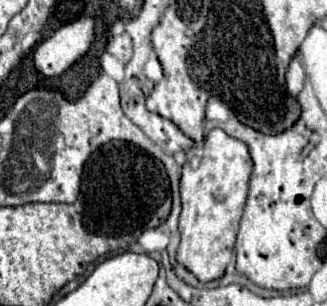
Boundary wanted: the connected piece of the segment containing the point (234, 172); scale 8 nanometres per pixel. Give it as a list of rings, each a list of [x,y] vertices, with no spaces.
[[[214,128],[202,148],[188,150],[188,162],[184,164],[182,178],[180,178],[180,194],[182,194],[182,214],[180,214],[180,248],[178,248],[178,262],[190,270],[200,282],[210,282],[222,278],[226,266],[234,260],[234,242],[238,224],[242,218],[242,210],[246,204],[248,194],[248,180],[252,174],[252,158],[248,146],[228,136],[224,130]]]

